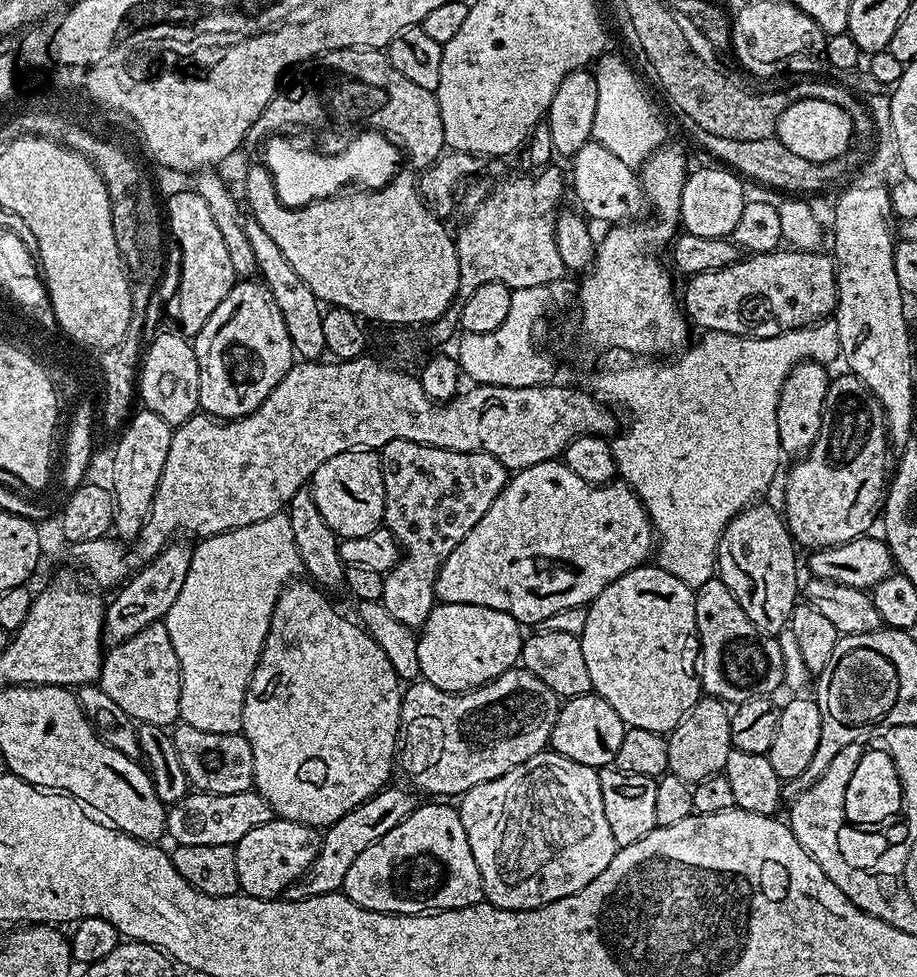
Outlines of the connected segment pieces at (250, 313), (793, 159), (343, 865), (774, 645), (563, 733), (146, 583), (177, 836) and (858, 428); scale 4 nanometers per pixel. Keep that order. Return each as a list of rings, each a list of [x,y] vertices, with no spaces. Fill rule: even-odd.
[[[252,278],[233,284],[192,345],[199,366],[199,411],[218,420],[237,420],[258,410],[296,362],[285,319],[272,293]]]
[[[700,129],[695,131],[695,135],[697,142],[718,159],[715,161],[736,171],[749,181],[752,179],[774,190],[780,190],[784,192],[782,194],[808,196],[810,195],[808,193],[820,191],[830,181],[838,179],[841,174],[847,175],[856,170],[853,164],[848,164],[848,151],[830,163],[812,163],[809,159],[791,153],[775,137],[754,140],[723,138]]]
[[[386,786],[380,792],[376,792],[366,802],[354,806],[350,814],[344,814],[342,818],[338,818],[338,822],[327,828],[314,862],[290,885],[286,893],[287,899],[305,900],[325,896],[331,892],[340,892],[343,889],[346,870],[350,870],[350,865],[358,858],[358,854],[362,854],[366,846],[378,842],[382,834],[390,834],[394,826],[401,824],[418,807],[418,800],[415,800],[417,797],[407,787],[404,787],[405,789],[392,787]]]
[[[719,578],[705,579],[699,589],[695,589],[696,597],[696,634],[700,638],[700,654],[698,657],[698,675],[700,687],[705,697],[713,700],[722,700],[729,706],[739,706],[748,700],[758,700],[771,697],[771,692],[776,692],[780,684],[785,683],[784,663],[779,639],[765,636],[746,618],[742,606],[730,594],[728,587]]]
[[[595,694],[574,696],[565,699],[560,705],[550,748],[551,751],[562,754],[574,762],[582,762],[582,766],[599,770],[609,767],[615,761],[618,746],[622,746],[625,727],[614,706],[610,706],[610,702],[606,702],[602,697]]]
[[[179,543],[166,545],[152,561],[135,569],[127,581],[119,585],[115,593],[117,596],[107,601],[104,610],[104,639],[109,645],[123,644],[125,640],[134,638],[138,630],[146,630],[146,626],[161,623],[170,606],[174,606],[186,582],[192,557],[192,548]]]
[[[195,790],[189,791],[188,795],[182,797],[178,803],[171,805],[166,812],[166,832],[170,837],[173,836],[173,841],[176,844],[185,844],[186,846],[222,846],[223,844],[230,844],[235,846],[242,838],[246,838],[246,834],[250,834],[250,830],[254,830],[258,826],[266,826],[266,822],[270,822],[274,818],[274,813],[270,802],[266,802],[266,798],[262,798],[260,793],[253,790],[250,792],[239,792],[238,794],[210,794],[209,792],[197,792]]]
[[[843,374],[831,381],[826,390],[826,402],[822,410],[822,430],[818,434],[818,438],[813,442],[812,447],[803,453],[795,461],[796,464],[788,472],[788,481],[784,484],[784,508],[782,507],[782,515],[784,523],[788,525],[788,532],[791,534],[793,541],[801,549],[815,550],[817,548],[833,548],[839,544],[845,544],[851,540],[855,540],[857,536],[863,536],[869,531],[868,528],[872,524],[872,519],[877,519],[878,509],[881,507],[882,501],[886,495],[886,469],[890,464],[890,456],[888,460],[888,452],[890,453],[890,445],[888,442],[888,427],[884,425],[884,407],[878,402],[878,398],[874,398],[872,391],[867,388],[864,383],[851,374]]]

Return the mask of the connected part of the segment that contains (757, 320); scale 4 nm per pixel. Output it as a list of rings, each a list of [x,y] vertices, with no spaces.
[[[777,250],[745,255],[722,270],[710,270],[697,276],[687,277],[688,284],[682,288],[684,315],[693,325],[696,324],[708,334],[745,336],[751,340],[774,338],[795,328],[824,322],[836,310],[836,270],[831,255],[823,251],[801,252],[799,250]]]

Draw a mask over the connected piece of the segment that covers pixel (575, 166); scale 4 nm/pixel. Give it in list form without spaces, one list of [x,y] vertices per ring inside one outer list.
[[[591,139],[571,157],[572,180],[570,176],[570,192],[576,195],[579,211],[589,221],[605,220],[605,225],[615,226],[632,222],[643,208],[646,208],[644,188],[640,185],[637,169],[626,166],[617,155],[612,154],[606,146]]]

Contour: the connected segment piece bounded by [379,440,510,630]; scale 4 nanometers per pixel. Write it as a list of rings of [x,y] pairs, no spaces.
[[[409,440],[390,442],[379,453],[380,469],[384,475],[384,518],[383,523],[394,534],[400,546],[400,561],[384,577],[382,603],[406,626],[418,630],[430,618],[436,607],[436,576],[444,560],[470,534],[470,530],[490,510],[494,498],[503,490],[510,479],[509,469],[498,458],[485,452],[452,452],[448,448],[435,448]]]

